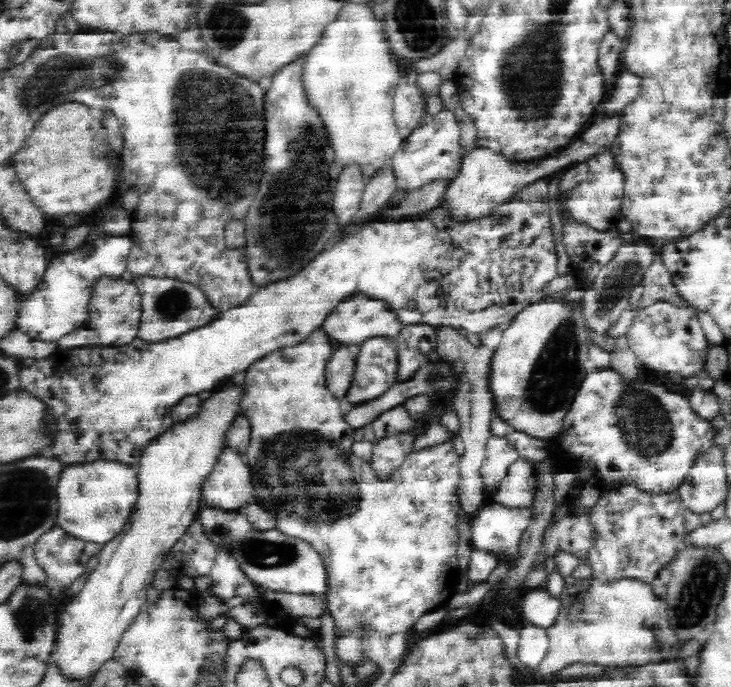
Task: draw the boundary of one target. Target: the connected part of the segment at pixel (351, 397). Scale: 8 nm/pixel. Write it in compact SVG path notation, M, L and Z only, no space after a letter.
M372 336L359 344L353 381L346 399L352 404L378 398L399 380L397 346L389 336Z

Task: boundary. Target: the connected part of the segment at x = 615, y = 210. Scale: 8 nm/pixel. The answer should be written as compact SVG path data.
M612 152L592 154L586 162L589 168L587 179L570 190L561 190L558 196L558 214L562 220L563 236L568 223L571 228L588 228L606 232L612 229L612 226L615 228L615 225L622 220L620 198L624 179L619 164L614 160L614 154Z

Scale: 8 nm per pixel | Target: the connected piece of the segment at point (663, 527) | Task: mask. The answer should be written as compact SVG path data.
M624 486L624 488L603 492L597 502L598 503L595 506L588 509L589 512L585 517L587 518L588 525L590 525L590 529L592 529L592 538L590 538L590 546L584 548L584 556L580 558L582 564L590 568L590 578L594 578L600 584L614 584L614 582L618 582L618 580L622 579L652 582L652 580L658 576L658 572L660 572L662 568L665 568L665 566L675 557L675 554L678 552L676 550L676 548L678 548L676 544L684 539L687 533L684 528L684 514L687 509L682 505L680 497L678 497L676 492L652 495L640 491L638 488L633 488L632 486Z

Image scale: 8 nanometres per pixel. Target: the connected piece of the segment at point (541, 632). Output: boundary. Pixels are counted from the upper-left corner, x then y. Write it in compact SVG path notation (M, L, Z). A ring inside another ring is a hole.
M527 624L519 630L519 633L517 656L527 667L536 670L549 649L547 630Z

